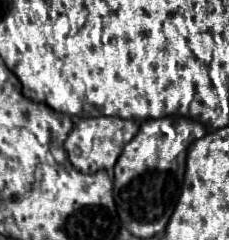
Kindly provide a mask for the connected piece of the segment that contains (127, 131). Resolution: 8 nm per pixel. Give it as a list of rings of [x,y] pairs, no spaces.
[[[98,116],[98,118],[82,118],[72,132],[68,134],[64,148],[68,152],[70,162],[84,174],[94,174],[98,170],[112,170],[116,164],[122,148],[136,136],[138,122],[136,120],[124,120],[118,116]]]

